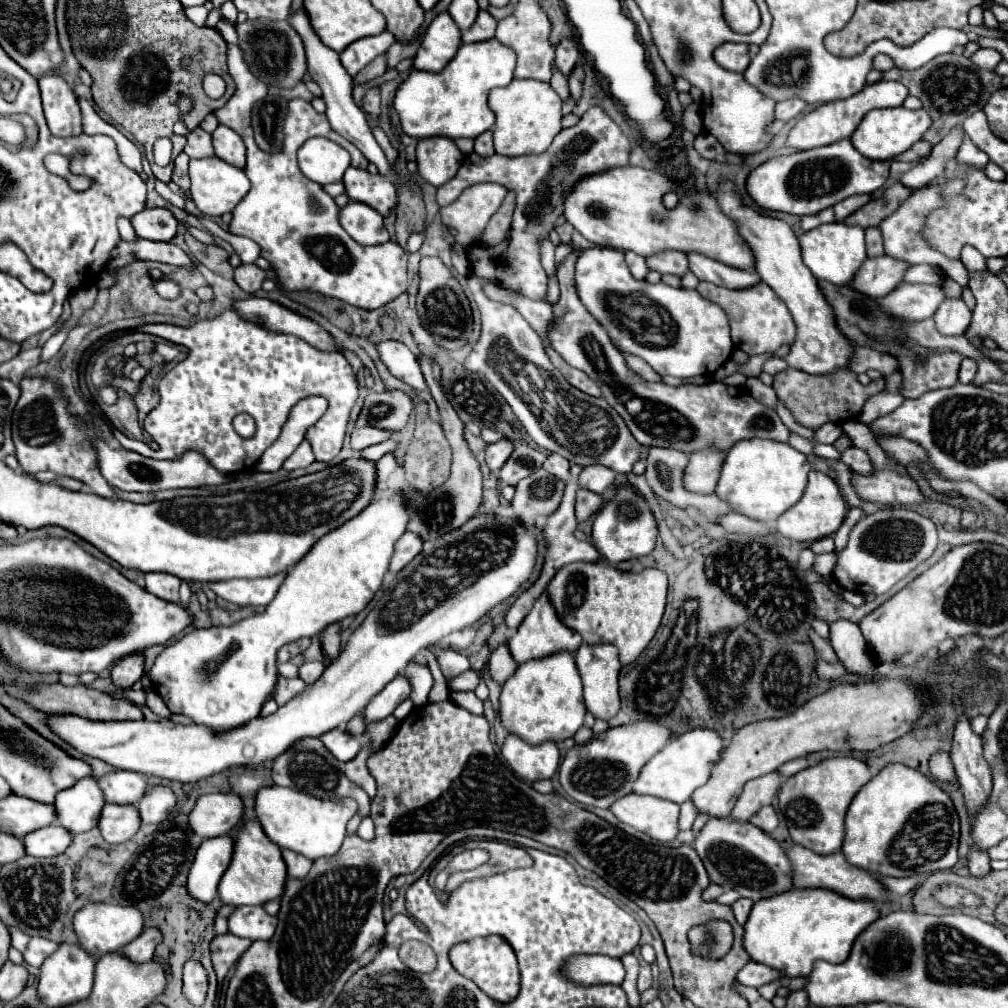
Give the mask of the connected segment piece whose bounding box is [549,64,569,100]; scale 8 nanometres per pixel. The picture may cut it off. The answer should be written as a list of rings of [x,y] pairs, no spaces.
[[[553,64],[553,76],[551,76],[551,82],[549,82],[551,86],[553,86],[553,90],[565,100],[567,96],[569,96],[569,88],[567,88],[567,76]]]

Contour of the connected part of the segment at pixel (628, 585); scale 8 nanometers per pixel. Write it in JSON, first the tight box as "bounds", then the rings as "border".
{"bounds":[547,562,667,666],"border":[[[573,562],[555,574],[547,586],[547,594],[567,628],[579,632],[585,644],[617,646],[619,660],[625,666],[647,648],[661,624],[667,598],[667,574],[657,568],[645,568],[633,574],[621,572],[607,562]]]}

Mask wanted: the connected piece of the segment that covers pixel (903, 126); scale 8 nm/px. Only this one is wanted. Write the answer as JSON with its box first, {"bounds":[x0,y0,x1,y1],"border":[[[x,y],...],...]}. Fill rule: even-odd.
{"bounds":[851,106,931,162],"border":[[[903,106],[891,108],[891,110],[889,108],[871,110],[861,120],[857,130],[851,134],[851,144],[861,156],[869,160],[879,160],[879,162],[893,160],[895,156],[909,150],[917,140],[921,140],[929,126],[931,126],[931,118],[923,110],[907,110]]]}

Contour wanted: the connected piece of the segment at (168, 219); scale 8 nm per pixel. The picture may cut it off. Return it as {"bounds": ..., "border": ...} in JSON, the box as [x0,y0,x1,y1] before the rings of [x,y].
{"bounds":[131,208,179,242],"border":[[[145,208],[131,218],[131,224],[139,238],[155,242],[169,242],[179,226],[175,216],[167,208],[153,208],[153,210]]]}

